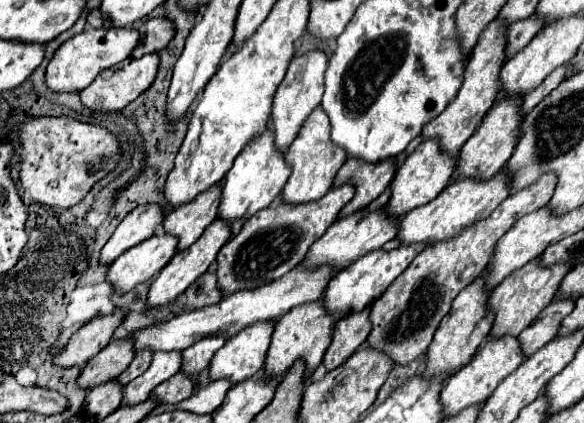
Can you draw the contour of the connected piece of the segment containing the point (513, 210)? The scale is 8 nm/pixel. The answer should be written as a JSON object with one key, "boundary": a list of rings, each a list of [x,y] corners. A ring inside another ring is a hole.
{"boundary":[[[544,175],[534,185],[506,197],[490,217],[480,221],[468,229],[468,233],[460,233],[452,241],[444,241],[444,245],[432,245],[432,249],[424,249],[414,257],[414,261],[400,273],[392,285],[378,297],[370,307],[370,323],[372,331],[366,339],[368,347],[388,355],[394,365],[408,365],[410,361],[418,359],[430,345],[434,331],[440,319],[448,313],[450,303],[454,297],[468,287],[476,277],[482,275],[484,265],[492,253],[492,245],[524,215],[544,207],[556,187],[556,177]]]}

